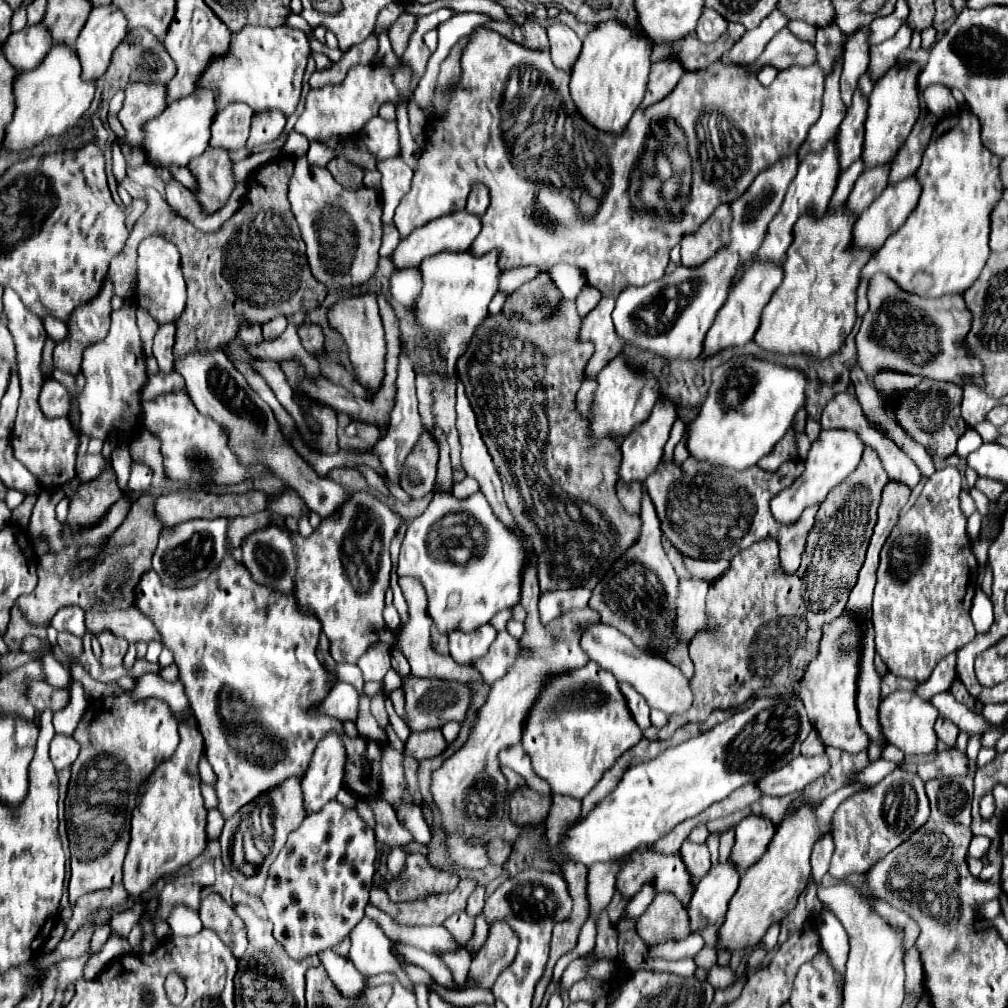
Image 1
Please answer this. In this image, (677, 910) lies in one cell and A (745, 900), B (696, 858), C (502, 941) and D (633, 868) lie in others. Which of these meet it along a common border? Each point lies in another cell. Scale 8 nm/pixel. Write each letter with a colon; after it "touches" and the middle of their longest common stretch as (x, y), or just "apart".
A: apart
B: apart
C: apart
D: touches (675, 895)

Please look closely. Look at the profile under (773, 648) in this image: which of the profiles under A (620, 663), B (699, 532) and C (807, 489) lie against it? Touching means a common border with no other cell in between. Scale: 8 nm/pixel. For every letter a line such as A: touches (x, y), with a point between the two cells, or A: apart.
A: touches (691, 702)
B: touches (778, 548)
C: touches (847, 476)

